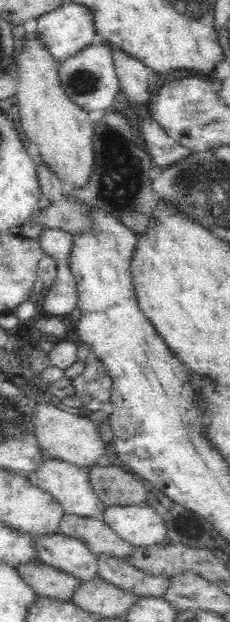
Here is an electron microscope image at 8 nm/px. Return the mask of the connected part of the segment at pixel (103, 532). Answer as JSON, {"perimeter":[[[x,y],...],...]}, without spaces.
{"perimeter":[[[64,513],[60,518],[58,532],[77,538],[86,544],[94,555],[110,553],[128,558],[133,546],[118,536],[103,519]]]}

